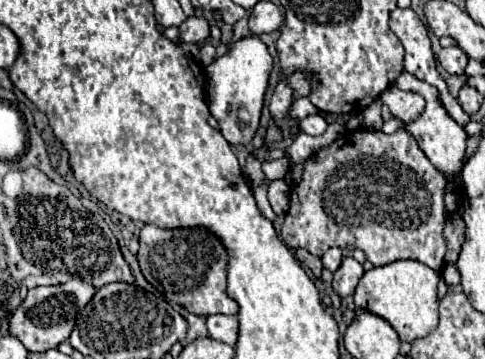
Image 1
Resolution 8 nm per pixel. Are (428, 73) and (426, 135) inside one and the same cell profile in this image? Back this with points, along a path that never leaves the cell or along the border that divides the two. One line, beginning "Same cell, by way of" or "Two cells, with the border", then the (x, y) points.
Two cells, with the border (405, 71), (412, 73), (412, 76), (418, 78), (418, 80), (433, 84), (438, 89), (440, 100), (448, 114), (460, 126), (464, 127)

